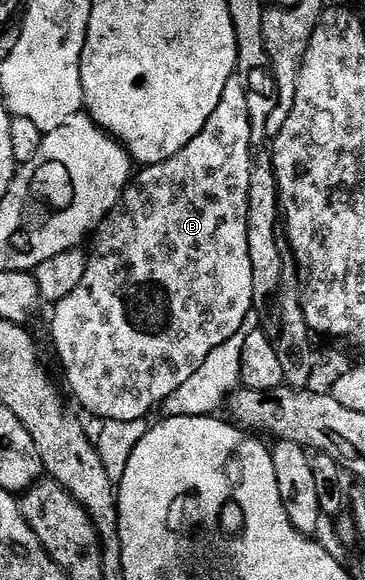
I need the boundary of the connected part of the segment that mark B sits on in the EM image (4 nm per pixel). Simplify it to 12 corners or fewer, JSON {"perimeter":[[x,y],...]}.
{"perimeter":[[236,74],[134,173],[51,316],[100,421],[150,417],[243,332]]}

